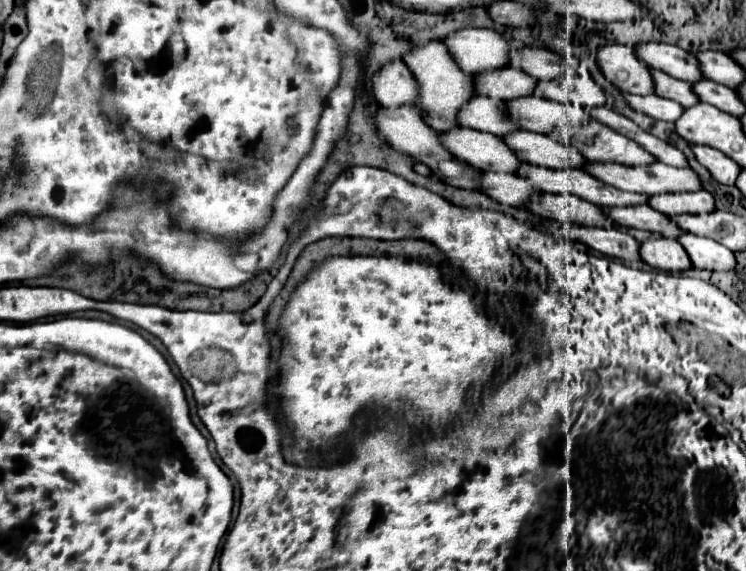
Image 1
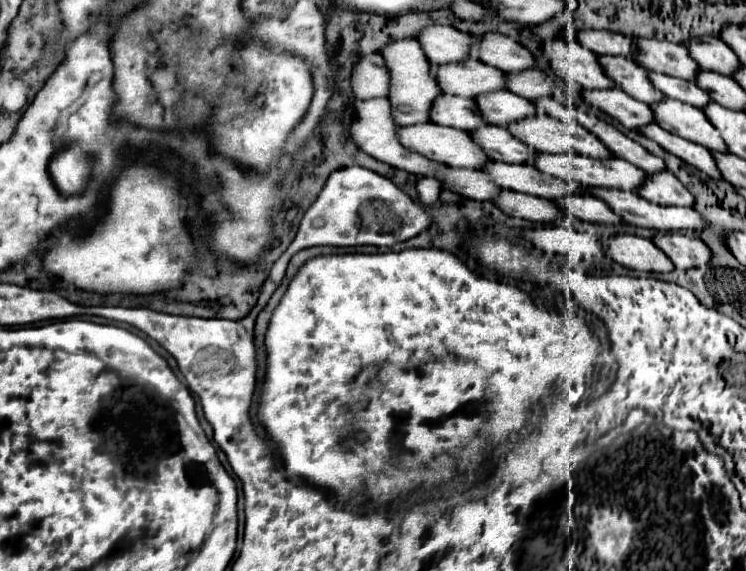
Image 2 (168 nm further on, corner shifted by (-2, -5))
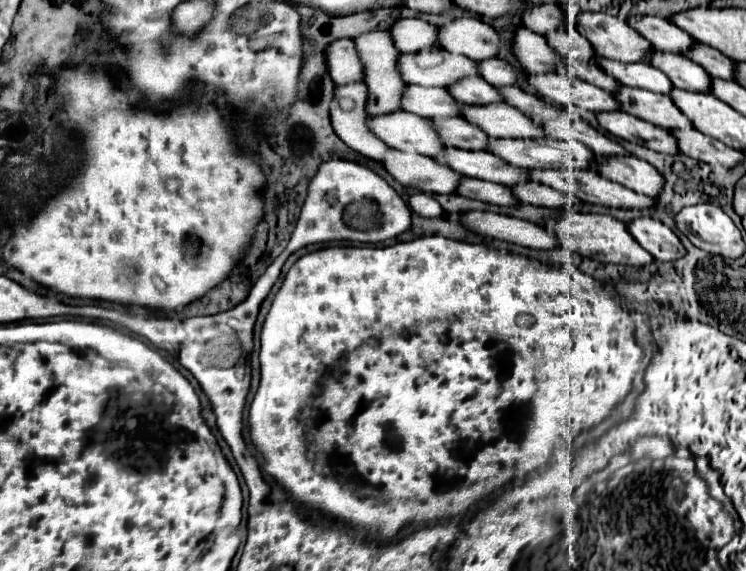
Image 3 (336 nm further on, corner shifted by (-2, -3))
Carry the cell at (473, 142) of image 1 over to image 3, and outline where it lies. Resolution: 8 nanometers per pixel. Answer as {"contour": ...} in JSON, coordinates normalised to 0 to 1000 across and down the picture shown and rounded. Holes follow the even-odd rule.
{"contour":[[[535,193],[532,200],[497,203],[495,224],[529,263],[583,277],[591,263],[599,259],[572,207],[562,207],[559,200],[543,193]]]}

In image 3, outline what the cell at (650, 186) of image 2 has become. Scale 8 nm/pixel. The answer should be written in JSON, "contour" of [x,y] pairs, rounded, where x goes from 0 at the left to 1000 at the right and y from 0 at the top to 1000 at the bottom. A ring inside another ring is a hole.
{"contour":[[[808,273],[800,301],[814,315],[830,319],[854,340],[881,347],[889,336],[889,308],[878,291],[851,273]]]}

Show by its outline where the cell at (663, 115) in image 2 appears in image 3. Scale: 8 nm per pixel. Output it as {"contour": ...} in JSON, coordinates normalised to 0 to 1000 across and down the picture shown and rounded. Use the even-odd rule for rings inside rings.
{"contour":[[[835,151],[824,168],[832,179],[835,196],[862,207],[878,221],[889,221],[891,228],[908,228],[921,221],[929,224],[921,203],[905,186],[905,179],[894,165],[878,165],[870,158]]]}

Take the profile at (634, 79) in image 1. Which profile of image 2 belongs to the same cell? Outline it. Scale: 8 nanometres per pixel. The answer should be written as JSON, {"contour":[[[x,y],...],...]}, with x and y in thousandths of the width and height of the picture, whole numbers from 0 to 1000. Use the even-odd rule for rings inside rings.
{"contour":[[[733,70],[728,81],[728,98],[736,105],[739,119],[757,147],[776,147],[782,154],[819,154],[819,140],[808,133],[803,112],[798,112],[798,91],[784,88],[776,77],[757,70]]]}

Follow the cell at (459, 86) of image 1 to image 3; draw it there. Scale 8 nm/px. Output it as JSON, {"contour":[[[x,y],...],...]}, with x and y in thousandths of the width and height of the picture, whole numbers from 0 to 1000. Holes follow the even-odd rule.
{"contour":[[[492,56],[481,67],[476,67],[487,119],[489,119],[489,147],[495,154],[495,175],[492,175],[492,196],[497,203],[511,203],[511,200],[527,200],[538,193],[538,172],[540,172],[540,151],[546,151],[535,130],[532,109],[538,91],[532,88],[527,63],[521,56]]]}

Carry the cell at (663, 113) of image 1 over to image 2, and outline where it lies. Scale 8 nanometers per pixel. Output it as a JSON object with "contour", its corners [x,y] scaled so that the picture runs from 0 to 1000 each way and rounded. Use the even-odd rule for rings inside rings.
{"contour":[[[827,154],[782,158],[779,172],[790,186],[798,186],[806,196],[816,200],[819,207],[830,210],[843,228],[875,214],[873,189],[867,182],[857,182],[857,175],[846,175],[846,168],[840,168],[838,161],[830,161]]]}

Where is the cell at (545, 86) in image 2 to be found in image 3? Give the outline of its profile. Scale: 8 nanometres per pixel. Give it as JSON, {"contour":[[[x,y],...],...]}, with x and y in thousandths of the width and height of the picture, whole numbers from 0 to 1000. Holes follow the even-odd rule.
{"contour":[[[658,102],[653,109],[642,109],[642,130],[664,154],[693,151],[693,123],[672,102]]]}

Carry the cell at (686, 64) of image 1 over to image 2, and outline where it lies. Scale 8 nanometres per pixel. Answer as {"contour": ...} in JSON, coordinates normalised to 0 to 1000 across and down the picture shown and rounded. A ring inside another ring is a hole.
{"contour":[[[773,53],[768,74],[776,74],[782,84],[798,91],[798,95],[827,95],[846,102],[849,98],[849,77],[843,63],[814,56],[814,53]]]}

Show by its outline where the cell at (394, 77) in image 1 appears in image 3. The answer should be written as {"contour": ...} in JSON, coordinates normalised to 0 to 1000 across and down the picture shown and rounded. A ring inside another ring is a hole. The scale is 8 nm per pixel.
{"contour":[[[449,70],[438,81],[436,98],[449,147],[476,147],[489,140],[484,102],[473,70]]]}

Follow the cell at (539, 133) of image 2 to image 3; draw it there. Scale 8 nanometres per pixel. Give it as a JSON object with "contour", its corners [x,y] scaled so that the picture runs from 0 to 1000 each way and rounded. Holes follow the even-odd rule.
{"contour":[[[669,179],[658,186],[623,186],[621,207],[637,214],[658,242],[733,242],[733,231],[701,196]]]}

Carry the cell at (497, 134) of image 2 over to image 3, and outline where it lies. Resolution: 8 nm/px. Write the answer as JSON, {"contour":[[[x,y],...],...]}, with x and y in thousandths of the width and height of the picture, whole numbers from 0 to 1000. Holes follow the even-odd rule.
{"contour":[[[621,203],[615,207],[591,207],[578,210],[594,249],[599,256],[621,259],[621,263],[655,263],[658,242],[637,217],[626,214]]]}

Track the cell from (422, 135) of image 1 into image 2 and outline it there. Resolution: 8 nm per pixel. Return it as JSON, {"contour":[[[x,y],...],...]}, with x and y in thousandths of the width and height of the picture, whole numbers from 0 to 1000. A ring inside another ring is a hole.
{"contour":[[[497,172],[497,175],[476,175],[476,196],[479,207],[473,210],[468,231],[471,231],[471,245],[495,273],[500,273],[503,280],[511,280],[516,287],[524,287],[527,294],[543,298],[543,284],[546,284],[546,298],[554,301],[554,270],[548,263],[543,263],[535,245],[532,245],[532,221],[524,207],[524,186],[519,172]]]}

